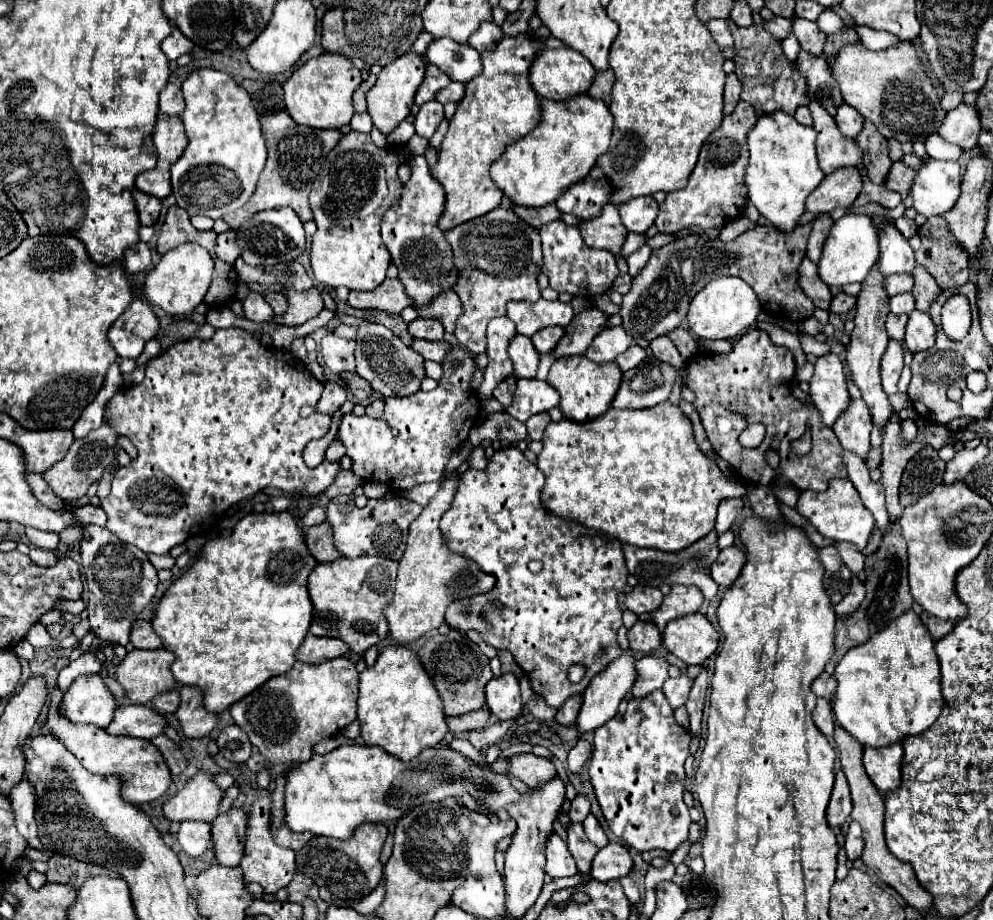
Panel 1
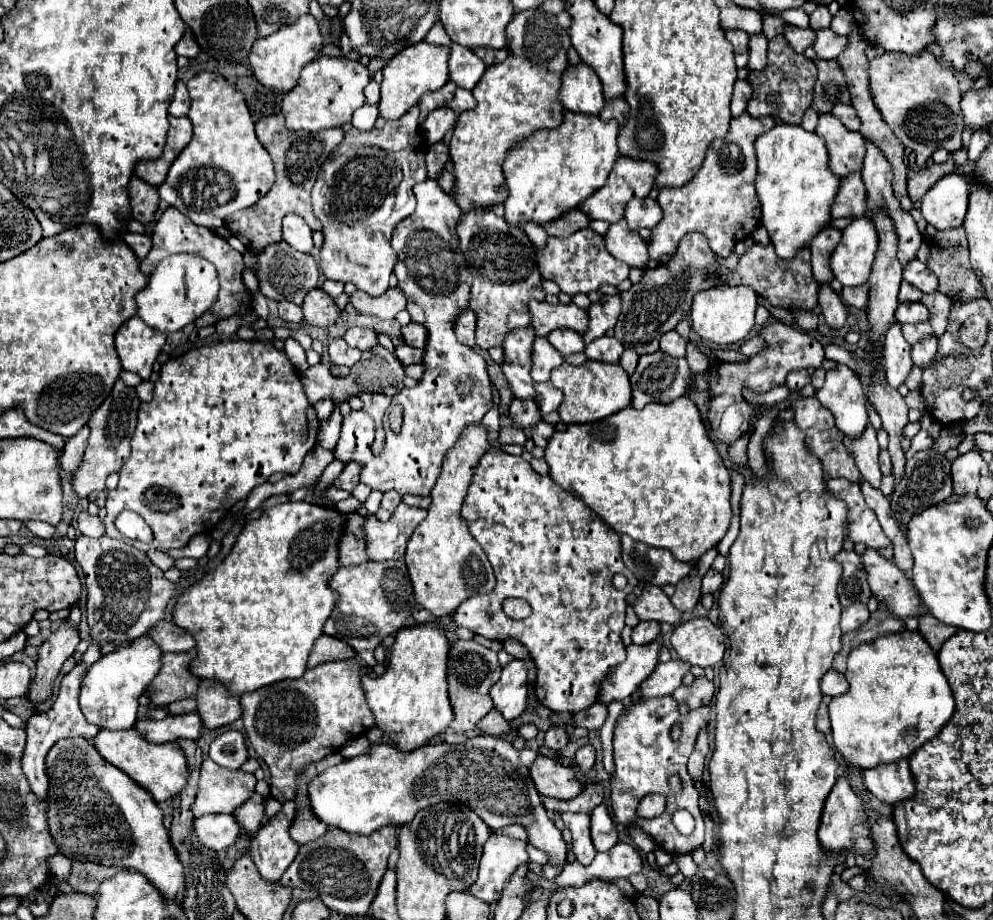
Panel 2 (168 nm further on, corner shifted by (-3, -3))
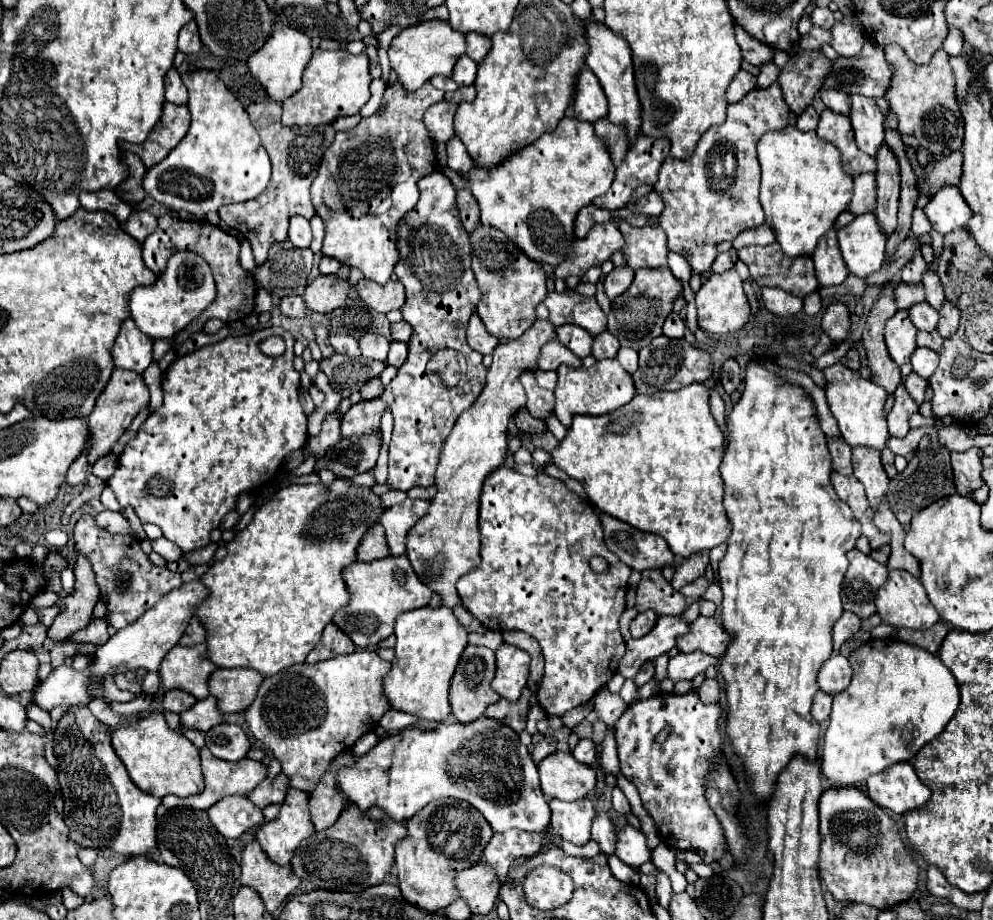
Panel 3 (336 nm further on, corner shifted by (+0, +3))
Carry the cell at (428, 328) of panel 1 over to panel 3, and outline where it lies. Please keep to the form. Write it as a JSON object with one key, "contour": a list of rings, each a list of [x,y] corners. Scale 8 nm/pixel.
{"contour":[[[401,320],[397,324],[391,324],[391,334],[393,334],[393,340],[399,340],[399,342],[409,342],[411,334],[413,334],[413,328]]]}

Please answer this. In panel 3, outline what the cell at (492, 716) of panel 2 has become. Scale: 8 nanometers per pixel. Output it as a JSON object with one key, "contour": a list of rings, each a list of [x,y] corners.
{"contour":[[[525,688],[521,698],[517,702],[509,702],[509,700],[499,700],[495,704],[491,704],[485,710],[487,718],[499,720],[501,724],[509,726],[515,732],[525,730],[525,722],[527,722],[527,712],[529,712],[529,698],[531,698],[531,690]]]}

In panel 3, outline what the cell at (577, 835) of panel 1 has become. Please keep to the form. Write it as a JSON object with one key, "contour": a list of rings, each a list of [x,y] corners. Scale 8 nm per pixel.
{"contour":[[[551,800],[551,830],[555,830],[563,840],[573,842],[577,846],[585,846],[591,840],[591,822],[595,816],[595,808],[591,800]]]}

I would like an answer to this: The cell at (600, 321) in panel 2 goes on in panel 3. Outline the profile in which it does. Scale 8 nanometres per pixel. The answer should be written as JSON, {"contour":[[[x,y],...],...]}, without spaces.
{"contour":[[[627,266],[625,268],[615,268],[609,276],[605,276],[605,294],[609,300],[615,300],[619,294],[623,294],[629,284],[633,282],[633,270],[629,270]]]}

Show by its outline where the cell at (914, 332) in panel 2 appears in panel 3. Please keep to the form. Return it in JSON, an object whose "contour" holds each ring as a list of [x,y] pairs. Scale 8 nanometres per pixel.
{"contour":[[[925,330],[917,332],[917,346],[927,346],[927,348],[933,348],[933,350],[939,350],[941,342],[943,342],[943,338],[939,336],[937,330],[935,332],[925,332]]]}

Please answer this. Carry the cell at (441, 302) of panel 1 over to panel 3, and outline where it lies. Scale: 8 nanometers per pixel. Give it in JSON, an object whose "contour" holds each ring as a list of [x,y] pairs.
{"contour":[[[477,312],[471,314],[471,320],[467,324],[467,342],[473,350],[477,350],[483,356],[491,354],[499,344],[495,336],[489,336],[489,332],[485,332],[485,326],[481,324],[481,318],[477,316]]]}

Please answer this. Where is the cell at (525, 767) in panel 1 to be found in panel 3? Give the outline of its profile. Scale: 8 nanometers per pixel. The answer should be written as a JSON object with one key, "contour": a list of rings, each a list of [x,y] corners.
{"contour":[[[555,752],[543,758],[537,768],[541,776],[541,790],[547,798],[573,802],[585,798],[597,782],[593,768],[577,762],[567,752]]]}

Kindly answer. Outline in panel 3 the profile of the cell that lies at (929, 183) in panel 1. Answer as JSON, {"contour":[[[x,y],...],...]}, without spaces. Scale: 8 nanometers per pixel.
{"contour":[[[949,184],[939,188],[929,198],[929,204],[923,208],[923,212],[927,214],[933,230],[941,234],[965,226],[971,216],[971,208],[965,204],[965,198],[961,196],[959,188]]]}

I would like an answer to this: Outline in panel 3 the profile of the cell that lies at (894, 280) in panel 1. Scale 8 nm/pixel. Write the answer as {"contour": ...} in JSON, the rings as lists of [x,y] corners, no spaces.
{"contour":[[[897,282],[893,288],[893,298],[897,308],[911,308],[917,302],[925,302],[925,292],[921,288],[921,284],[905,284],[905,282]]]}

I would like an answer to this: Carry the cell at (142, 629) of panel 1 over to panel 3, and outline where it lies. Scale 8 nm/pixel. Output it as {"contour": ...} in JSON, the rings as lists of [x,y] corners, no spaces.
{"contour":[[[191,618],[183,636],[179,638],[179,646],[195,646],[195,644],[201,644],[205,640],[205,630],[203,626],[199,624],[197,618]]]}

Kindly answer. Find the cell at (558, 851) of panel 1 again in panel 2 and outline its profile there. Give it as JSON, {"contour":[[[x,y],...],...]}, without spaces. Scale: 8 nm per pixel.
{"contour":[[[474,736],[468,738],[464,744],[424,744],[416,750],[402,752],[392,744],[374,744],[366,754],[344,760],[338,766],[328,768],[320,776],[316,776],[308,786],[310,802],[314,814],[326,822],[328,826],[342,828],[346,832],[356,834],[372,834],[384,826],[404,826],[412,822],[418,810],[438,802],[458,802],[474,810],[490,830],[502,830],[510,824],[520,824],[528,832],[528,842],[552,856],[552,866],[558,866],[566,862],[566,844],[562,838],[562,832],[556,828],[552,818],[548,816],[548,810],[544,808],[544,800],[538,794],[536,786],[532,786],[532,778],[528,774],[528,768],[520,762],[520,752],[512,746],[512,742],[496,736]]]}

